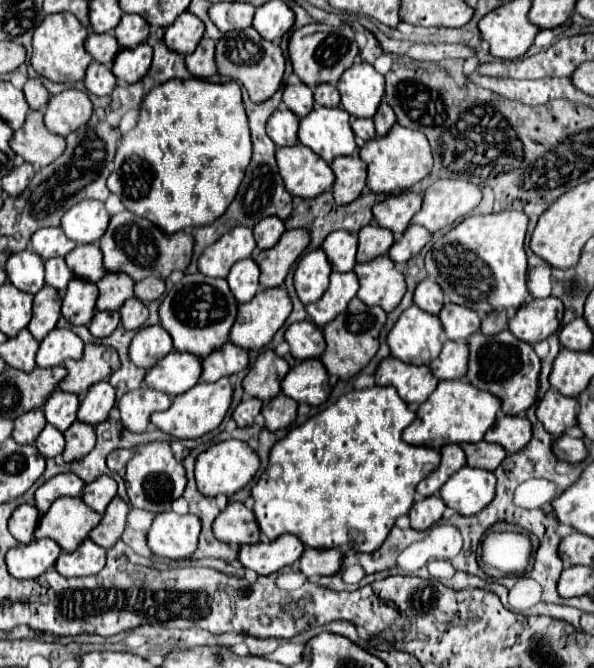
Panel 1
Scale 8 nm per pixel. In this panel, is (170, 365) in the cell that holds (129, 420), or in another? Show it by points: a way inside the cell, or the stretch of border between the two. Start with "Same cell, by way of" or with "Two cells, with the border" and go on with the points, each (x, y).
Two cells, with the border (143, 384), (146, 384), (148, 387), (151, 387), (156, 391), (167, 393), (170, 397), (173, 398)

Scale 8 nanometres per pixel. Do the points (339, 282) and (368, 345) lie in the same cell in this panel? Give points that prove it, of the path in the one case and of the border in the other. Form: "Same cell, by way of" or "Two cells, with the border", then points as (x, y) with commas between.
Two cells, with the border (322, 328), (328, 325), (328, 323), (335, 321), (336, 317), (339, 317), (342, 313), (345, 313), (349, 309), (352, 299), (357, 297)

